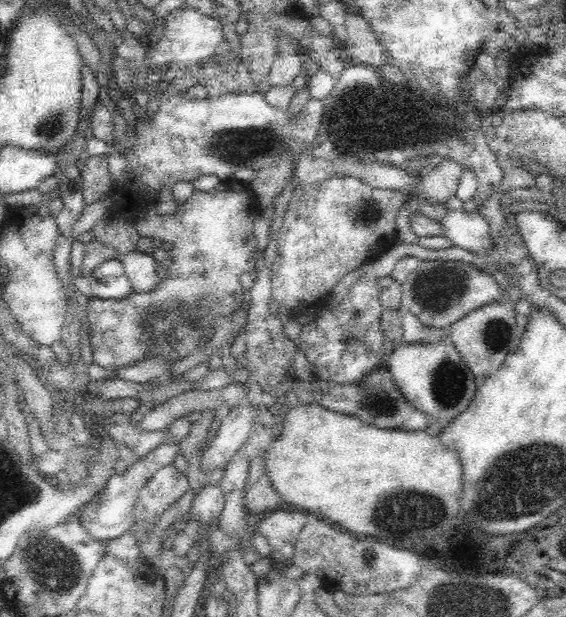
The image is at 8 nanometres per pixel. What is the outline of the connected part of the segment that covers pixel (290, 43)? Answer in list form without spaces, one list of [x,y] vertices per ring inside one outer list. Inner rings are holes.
[[[283,37],[267,79],[273,86],[292,85],[292,81],[304,67],[305,62],[296,51],[297,44],[290,37]]]

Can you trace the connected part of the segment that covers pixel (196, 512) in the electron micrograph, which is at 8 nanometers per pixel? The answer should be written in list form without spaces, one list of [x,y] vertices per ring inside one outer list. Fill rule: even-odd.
[[[219,484],[206,485],[202,490],[196,492],[190,510],[188,510],[188,513],[191,513],[189,517],[200,521],[206,527],[208,521],[218,518],[224,505],[225,496],[222,487]]]

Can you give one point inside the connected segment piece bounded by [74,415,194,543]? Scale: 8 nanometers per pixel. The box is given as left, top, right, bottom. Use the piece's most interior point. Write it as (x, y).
(109, 515)

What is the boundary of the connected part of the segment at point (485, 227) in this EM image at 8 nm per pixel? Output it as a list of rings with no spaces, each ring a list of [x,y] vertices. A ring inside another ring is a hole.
[[[463,209],[449,211],[446,218],[442,219],[442,227],[445,236],[461,249],[484,253],[493,246],[489,223],[479,210],[474,214],[468,214]]]

